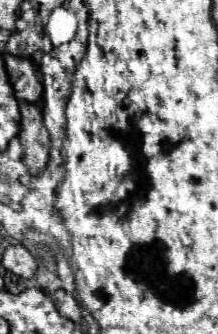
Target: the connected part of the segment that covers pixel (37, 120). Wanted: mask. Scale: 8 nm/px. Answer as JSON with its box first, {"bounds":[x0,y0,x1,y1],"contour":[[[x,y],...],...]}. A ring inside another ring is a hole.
{"bounds":[19,101,49,175],"contour":[[[19,101],[21,109],[21,131],[19,141],[23,147],[23,161],[33,175],[37,175],[49,159],[49,131],[43,123],[43,115],[37,105]]]}

